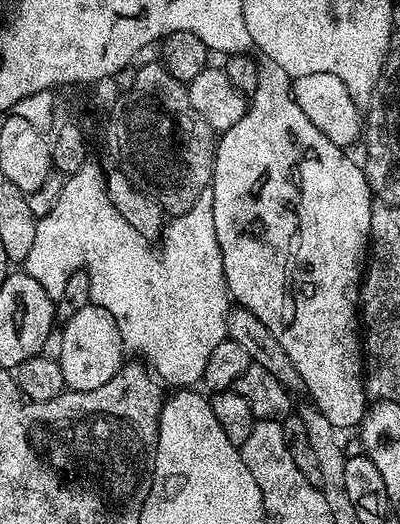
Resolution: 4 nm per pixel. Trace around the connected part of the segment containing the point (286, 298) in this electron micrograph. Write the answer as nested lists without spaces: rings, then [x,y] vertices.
[[[261,57],[257,61],[259,71],[259,83],[256,92],[252,94],[248,102],[243,119],[235,123],[226,133],[220,134],[215,145],[213,159],[213,180],[211,192],[213,195],[213,214],[215,215],[215,239],[219,243],[219,251],[223,261],[223,275],[225,286],[229,289],[229,296],[240,308],[251,311],[275,335],[279,347],[287,351],[295,371],[305,384],[304,392],[310,393],[313,408],[318,409],[329,420],[335,423],[339,431],[345,429],[356,430],[365,417],[367,408],[367,394],[365,392],[365,378],[363,376],[363,337],[359,332],[359,290],[363,280],[363,258],[369,247],[369,232],[371,231],[371,211],[375,204],[375,198],[369,189],[365,178],[365,170],[360,164],[357,165],[348,157],[342,146],[331,143],[319,127],[315,127],[307,115],[303,115],[303,107],[295,103],[293,94],[293,82],[287,71],[275,63],[275,59]]]

